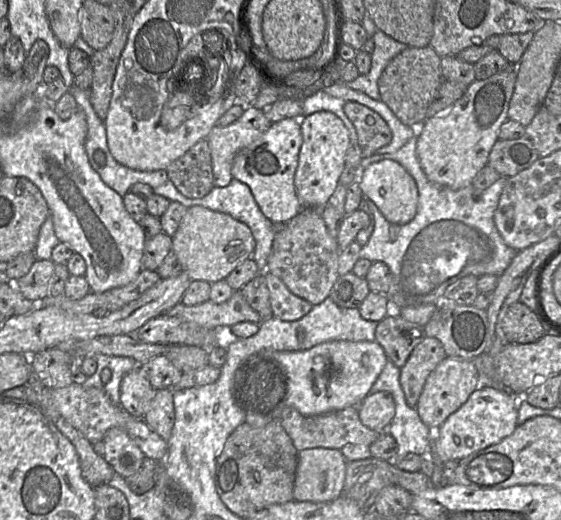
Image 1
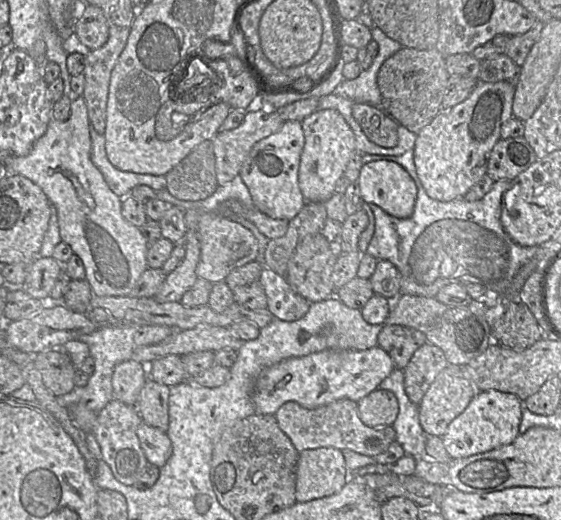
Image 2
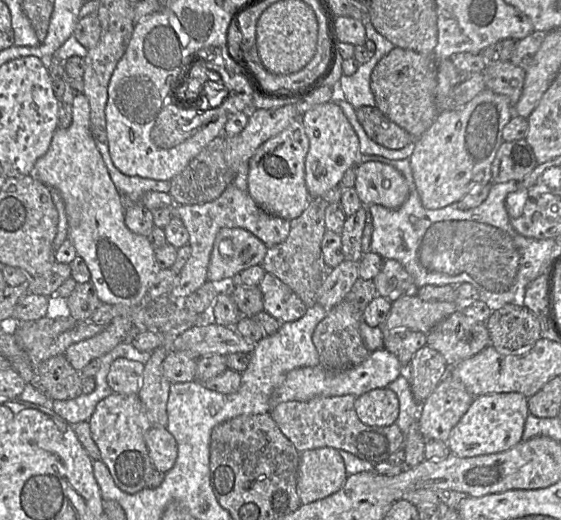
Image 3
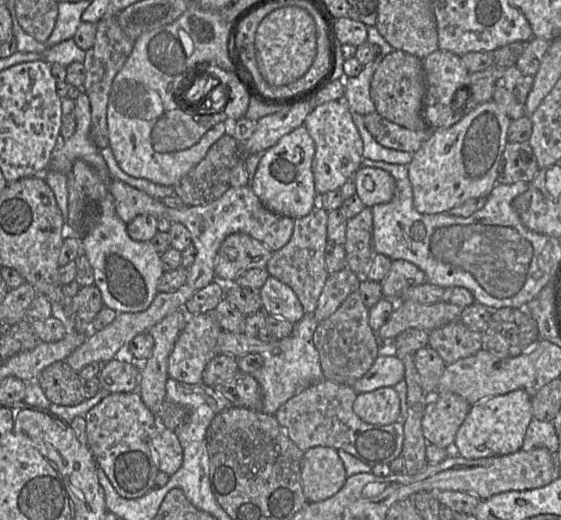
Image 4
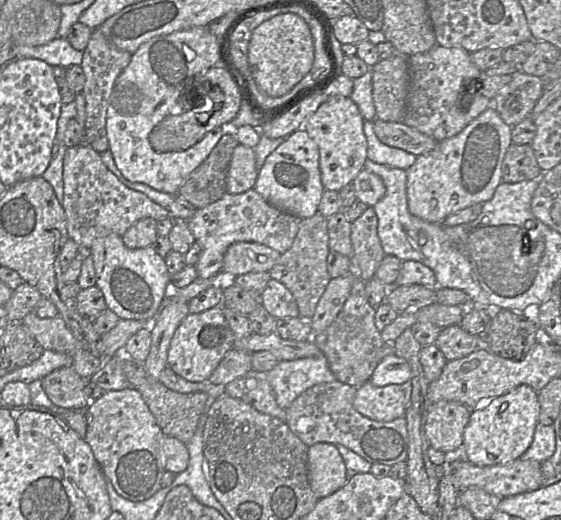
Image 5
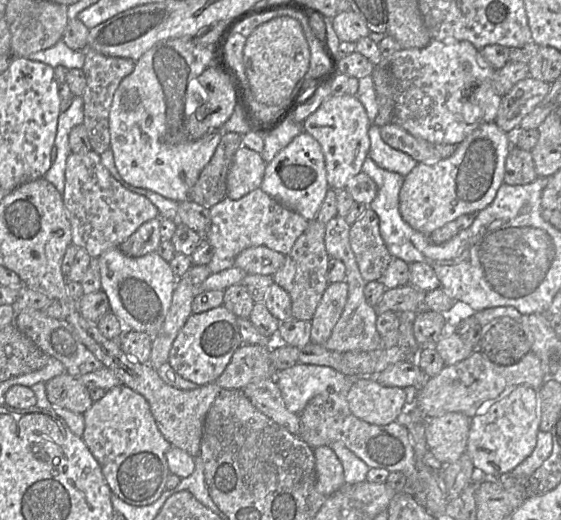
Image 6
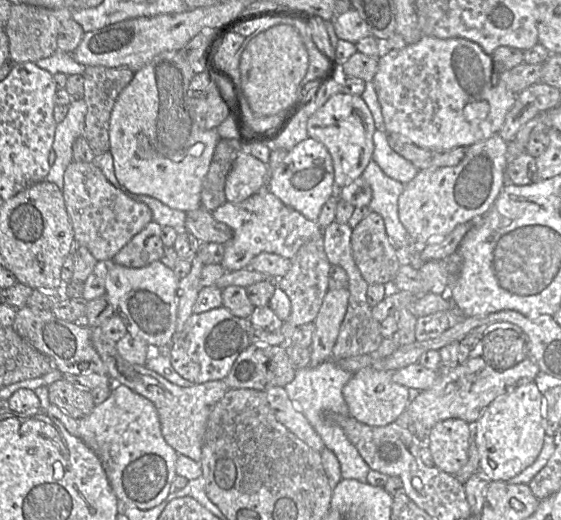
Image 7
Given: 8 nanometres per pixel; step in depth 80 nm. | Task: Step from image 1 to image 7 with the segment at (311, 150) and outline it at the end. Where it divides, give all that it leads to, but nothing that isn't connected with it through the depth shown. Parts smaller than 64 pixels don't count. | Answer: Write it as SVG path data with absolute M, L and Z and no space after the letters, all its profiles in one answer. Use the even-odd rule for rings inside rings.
M343 92L331 96L307 121L308 136L321 142L329 151L334 166L335 187L341 189L361 177L374 151L373 134L376 130L371 111L361 96Z

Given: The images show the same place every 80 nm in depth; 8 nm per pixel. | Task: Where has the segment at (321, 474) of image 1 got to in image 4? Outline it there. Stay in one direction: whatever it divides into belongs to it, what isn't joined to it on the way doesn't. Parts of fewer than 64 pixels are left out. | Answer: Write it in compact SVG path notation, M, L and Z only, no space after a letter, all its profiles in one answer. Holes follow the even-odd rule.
M317 446L304 452L301 483L308 503L324 501L335 495L347 479L337 450Z

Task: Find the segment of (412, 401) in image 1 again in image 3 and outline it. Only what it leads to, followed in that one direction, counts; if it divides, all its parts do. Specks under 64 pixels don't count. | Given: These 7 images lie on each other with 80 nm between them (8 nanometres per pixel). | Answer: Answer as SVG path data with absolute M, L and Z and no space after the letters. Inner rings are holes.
M425 345L410 363L410 389L417 403L423 403L449 371L442 355Z

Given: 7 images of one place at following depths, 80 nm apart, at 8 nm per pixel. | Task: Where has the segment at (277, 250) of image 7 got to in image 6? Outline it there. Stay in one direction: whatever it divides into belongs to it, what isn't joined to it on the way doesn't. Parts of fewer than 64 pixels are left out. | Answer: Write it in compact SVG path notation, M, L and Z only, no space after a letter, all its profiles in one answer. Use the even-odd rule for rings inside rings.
M260 188L239 200L226 196L209 212L211 225L206 240L214 248L214 255L207 265L212 274L234 267L238 254L250 247L266 246L284 255L289 254L309 224L300 214L280 204Z

